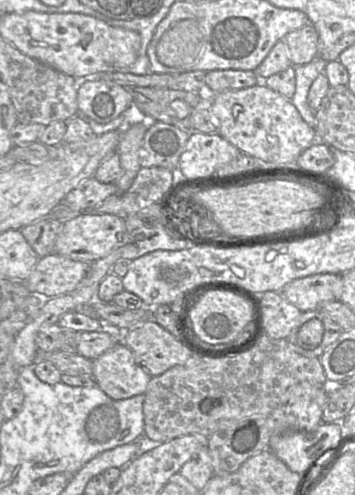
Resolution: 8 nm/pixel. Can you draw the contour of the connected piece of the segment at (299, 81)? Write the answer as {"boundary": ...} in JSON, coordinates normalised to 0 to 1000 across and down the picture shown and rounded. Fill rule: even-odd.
{"boundary":[[[885,121],[868,129],[831,135],[831,188],[820,200],[851,240],[890,263],[890,236],[865,206],[868,186],[882,164],[910,145],[910,129],[899,121]]]}

